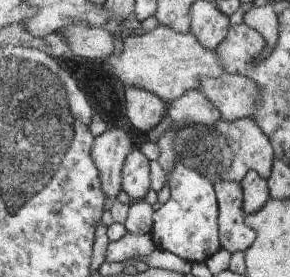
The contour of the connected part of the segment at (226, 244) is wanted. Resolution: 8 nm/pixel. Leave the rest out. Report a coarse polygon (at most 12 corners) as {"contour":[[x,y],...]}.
{"contour":[[216,181],[218,237],[229,253],[249,249],[241,183]]}

